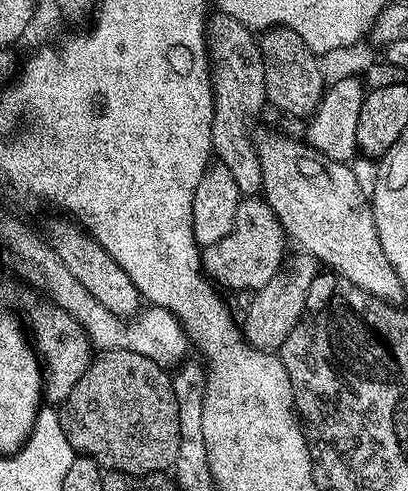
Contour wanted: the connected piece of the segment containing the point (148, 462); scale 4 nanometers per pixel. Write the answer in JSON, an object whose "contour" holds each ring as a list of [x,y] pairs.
{"contour":[[[103,351],[95,354],[90,360],[90,368],[76,381],[76,389],[68,393],[66,402],[61,404],[60,414],[62,417],[62,428],[72,445],[72,449],[78,455],[87,455],[89,459],[95,459],[99,467],[106,471],[119,471],[129,475],[156,475],[166,473],[171,470],[176,461],[176,449],[180,449],[180,409],[176,405],[176,393],[172,389],[172,378],[168,374],[167,368],[156,365],[156,361],[148,361],[140,353],[131,351]]]}

